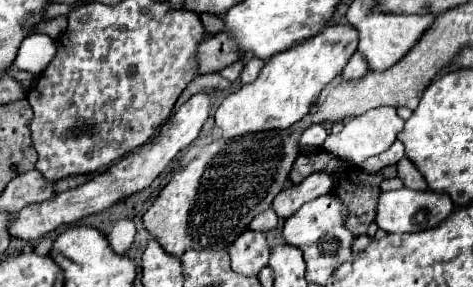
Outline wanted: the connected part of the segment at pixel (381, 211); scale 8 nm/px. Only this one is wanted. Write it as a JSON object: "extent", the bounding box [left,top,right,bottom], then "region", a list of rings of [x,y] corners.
{"extent":[375,188,453,234],"region":[[[401,188],[401,190],[391,190],[391,192],[381,192],[375,212],[377,212],[375,224],[387,234],[421,232],[425,228],[435,228],[437,224],[441,224],[453,212],[453,202],[447,194],[435,194],[431,190],[417,192],[417,190]]]}

